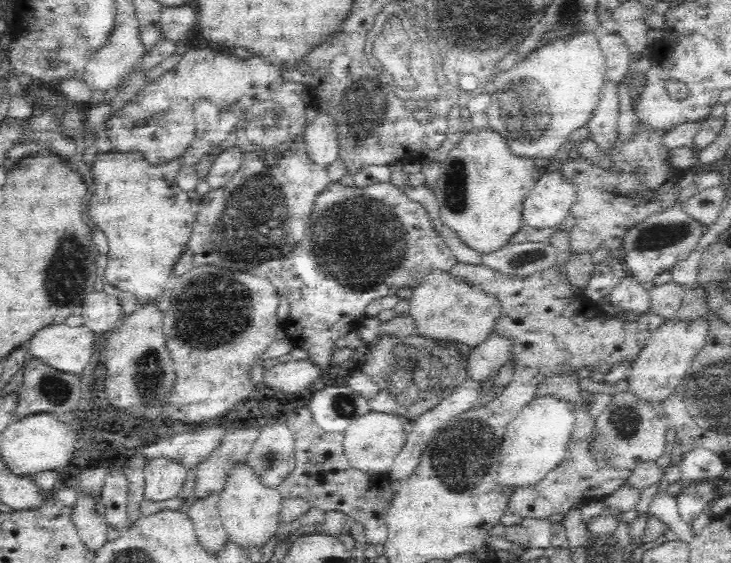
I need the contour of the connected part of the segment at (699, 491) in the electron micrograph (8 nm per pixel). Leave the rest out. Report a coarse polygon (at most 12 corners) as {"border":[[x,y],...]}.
{"border":[[686,484],[677,512],[691,528],[713,500],[713,484]]}

